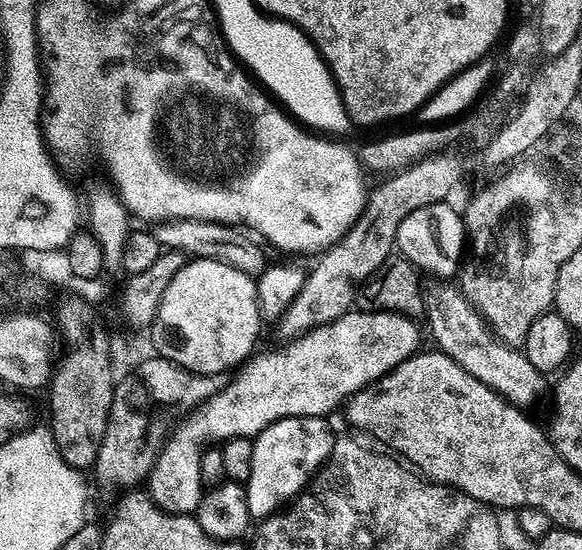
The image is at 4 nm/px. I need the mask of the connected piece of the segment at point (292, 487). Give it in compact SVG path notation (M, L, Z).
M286 416L254 437L253 470L249 470L249 478L245 481L252 518L276 515L311 483L312 476L326 464L336 442L327 422L322 416Z

